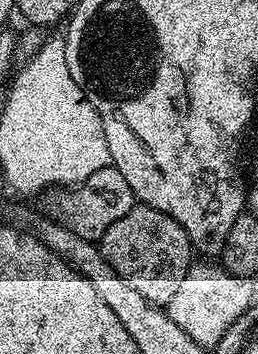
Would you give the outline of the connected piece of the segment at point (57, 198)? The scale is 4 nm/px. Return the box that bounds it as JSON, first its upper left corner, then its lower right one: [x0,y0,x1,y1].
[47,164,134,243]

